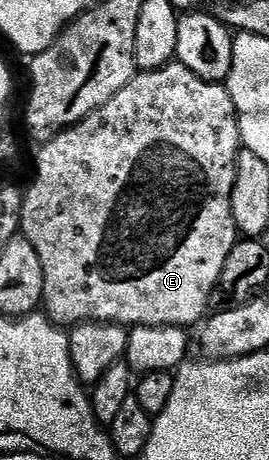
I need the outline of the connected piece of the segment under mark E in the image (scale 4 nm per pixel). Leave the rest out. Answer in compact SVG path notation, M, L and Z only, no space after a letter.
M178 62L163 64L160 68L155 68L149 72L141 71L125 88L118 90L118 94L114 94L114 98L110 98L110 102L106 102L98 111L91 112L88 117L84 120L79 120L71 128L57 131L49 140L52 141L49 144L42 145L40 153L36 156L36 177L33 178L32 185L26 188L24 192L24 205L20 211L20 232L30 242L30 246L34 246L34 250L38 250L38 258L42 258L42 266L44 267L44 302L42 308L48 319L53 324L61 326L83 324L85 320L107 320L131 326L132 328L178 327L187 329L189 327L188 324L197 323L196 325L199 325L209 311L208 299L218 282L218 274L222 274L222 266L226 264L226 258L238 239L236 223L232 217L232 191L234 190L234 182L236 181L236 165L238 163L238 153L242 148L242 141L240 138L238 113L234 102L230 98L227 87L223 83L211 84L209 80L198 78L192 70L186 70L186 66L182 66Z

